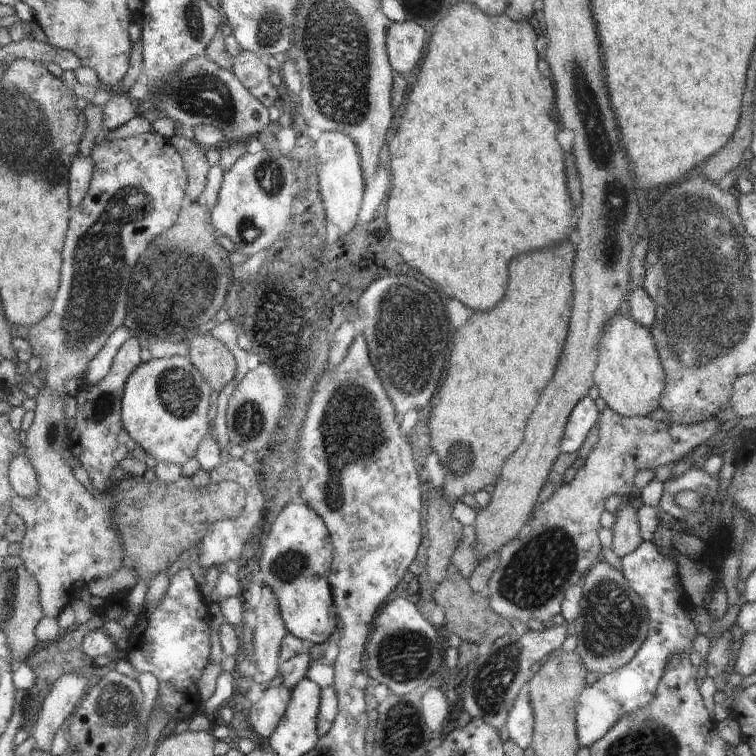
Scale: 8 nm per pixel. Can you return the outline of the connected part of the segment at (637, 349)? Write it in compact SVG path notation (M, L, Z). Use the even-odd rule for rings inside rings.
M616 314L603 331L598 347L598 362L594 384L599 396L614 412L623 417L648 417L660 406L660 395L666 377L659 359L655 342L649 329L632 318Z

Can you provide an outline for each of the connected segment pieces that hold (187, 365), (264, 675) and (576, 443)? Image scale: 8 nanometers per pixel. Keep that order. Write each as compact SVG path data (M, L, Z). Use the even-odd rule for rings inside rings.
M182 355L140 363L127 378L121 400L121 419L127 434L158 462L183 466L194 457L209 433L208 409L212 388L200 371Z
M263 585L261 591L261 601L254 609L256 611L256 618L258 624L255 624L251 635L251 654L256 661L257 674L254 676L256 681L269 686L269 683L275 676L278 676L279 669L279 652L280 645L288 629L284 624L283 618L280 614L279 604L274 594L274 591L268 586Z
M589 396L581 398L568 417L561 440L561 452L577 453L588 433L598 426L599 416L596 403Z

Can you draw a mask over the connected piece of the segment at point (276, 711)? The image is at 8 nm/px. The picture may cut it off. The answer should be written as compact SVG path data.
M284 685L276 686L268 689L257 703L250 704L249 724L256 735L269 738L274 732L288 706L290 693L291 689Z

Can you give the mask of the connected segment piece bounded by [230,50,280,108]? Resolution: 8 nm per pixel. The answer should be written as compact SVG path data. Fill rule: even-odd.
M243 50L233 57L230 69L266 108L274 106L280 94L278 88L270 82L272 70L266 61L253 52Z

